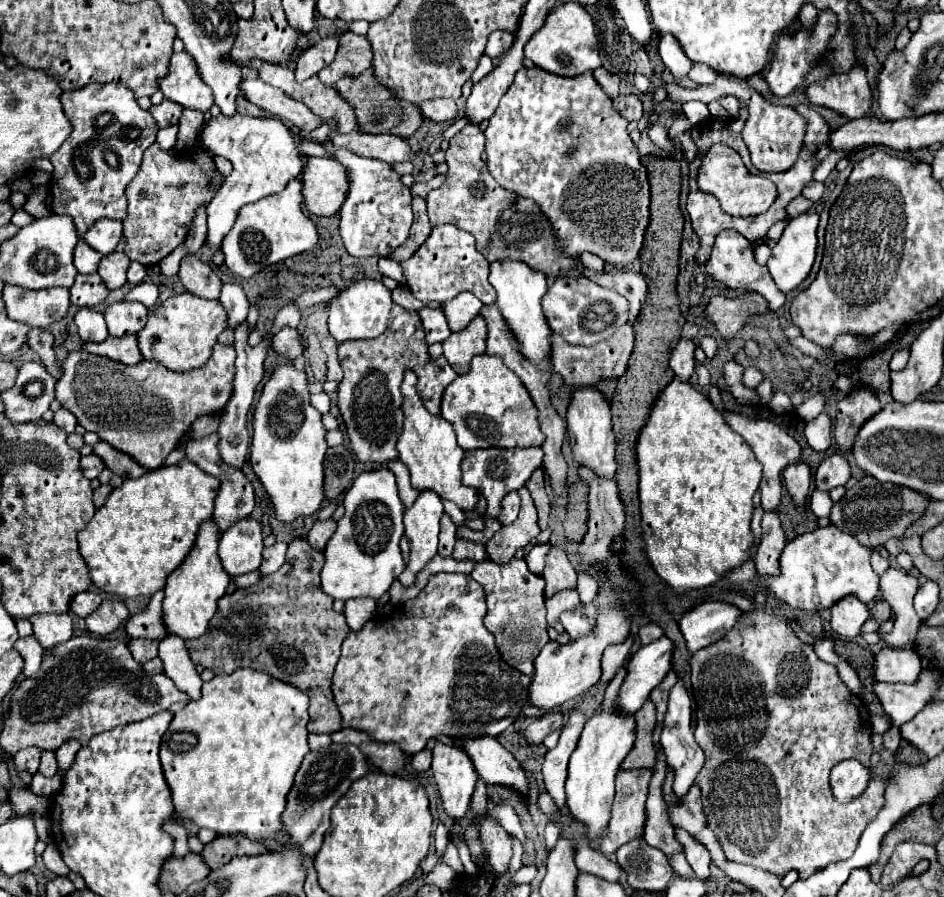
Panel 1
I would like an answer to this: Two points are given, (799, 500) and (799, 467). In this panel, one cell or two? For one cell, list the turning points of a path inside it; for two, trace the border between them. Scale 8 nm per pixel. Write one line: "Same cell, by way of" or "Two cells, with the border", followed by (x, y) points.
Same cell, by way of (804, 484)

